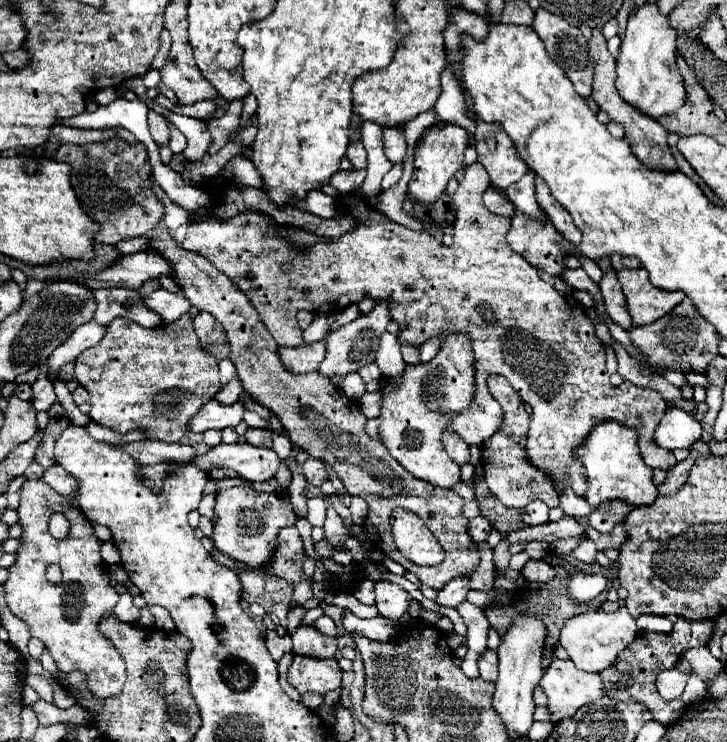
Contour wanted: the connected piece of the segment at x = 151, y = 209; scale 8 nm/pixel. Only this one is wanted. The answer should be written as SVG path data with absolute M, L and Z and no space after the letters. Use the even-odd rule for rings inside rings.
M123 139L87 145L67 143L57 149L55 161L71 165L71 185L81 207L103 225L103 231L97 235L97 243L115 245L133 237L149 235L163 219L165 209L149 181L153 169L149 165L147 149L143 143L137 143L133 147Z

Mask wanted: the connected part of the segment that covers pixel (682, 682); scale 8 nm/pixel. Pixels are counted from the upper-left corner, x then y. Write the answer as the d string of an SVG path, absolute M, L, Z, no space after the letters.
M671 669L671 671L661 671L657 675L657 691L661 693L663 699L671 701L671 699L679 699L681 697L681 693L683 693L683 689L687 685L687 679L689 679L689 675L693 671L683 673L683 679L679 679L679 673L683 673L683 671Z

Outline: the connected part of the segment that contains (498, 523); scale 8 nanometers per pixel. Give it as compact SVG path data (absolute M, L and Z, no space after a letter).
M483 497L483 499L477 499L477 503L481 509L481 515L487 517L495 529L509 533L523 527L519 509L509 509L501 505L501 501L497 501L495 497Z

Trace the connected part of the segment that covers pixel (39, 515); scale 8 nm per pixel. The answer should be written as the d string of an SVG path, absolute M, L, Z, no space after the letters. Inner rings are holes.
M27 479L21 487L21 505L17 509L19 523L23 525L23 545L17 551L17 561L9 567L9 579L5 583L7 607L29 625L33 637L45 643L61 673L83 671L89 689L97 697L119 695L125 685L125 661L115 645L99 631L103 613L117 605L119 593L111 585L109 571L99 553L101 545L93 535L91 523L79 509L69 509L65 515L71 521L71 533L65 541L57 541L47 529L53 509L55 491L41 479ZM51 563L57 563L63 571L63 581L57 585L45 579L45 569Z

